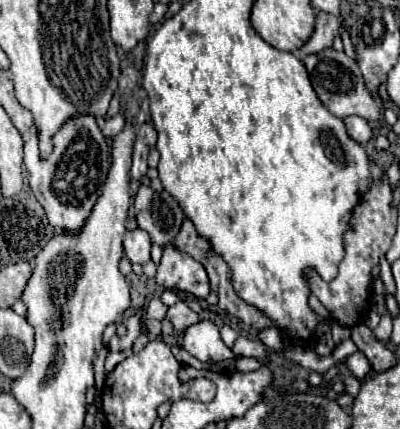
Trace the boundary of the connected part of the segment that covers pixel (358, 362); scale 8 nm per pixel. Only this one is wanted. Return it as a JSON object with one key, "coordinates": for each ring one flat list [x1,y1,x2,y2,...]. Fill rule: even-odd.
{"coordinates":[[354,352,346,358,346,366,350,368,352,374,356,374,360,380,370,372,370,364,362,352]]}

